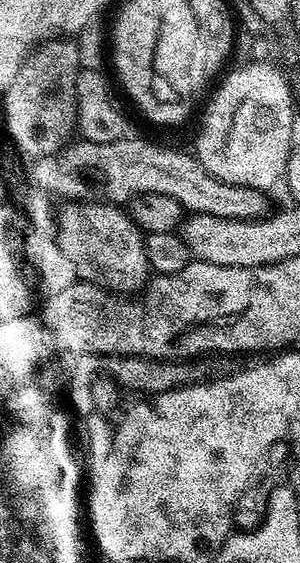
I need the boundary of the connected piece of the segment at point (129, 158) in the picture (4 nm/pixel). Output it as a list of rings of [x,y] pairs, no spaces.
[[[125,139],[99,145],[93,141],[76,140],[65,145],[59,153],[35,158],[31,162],[31,184],[53,198],[65,197],[65,202],[80,203],[87,198],[84,196],[95,183],[96,176],[100,176],[104,193],[108,196],[105,198],[112,203],[131,202],[140,193],[165,193],[170,195],[170,199],[178,199],[178,203],[189,214],[205,213],[239,221],[259,221],[269,216],[269,194],[265,190],[223,181],[214,176],[191,152],[167,149],[152,141]]]

